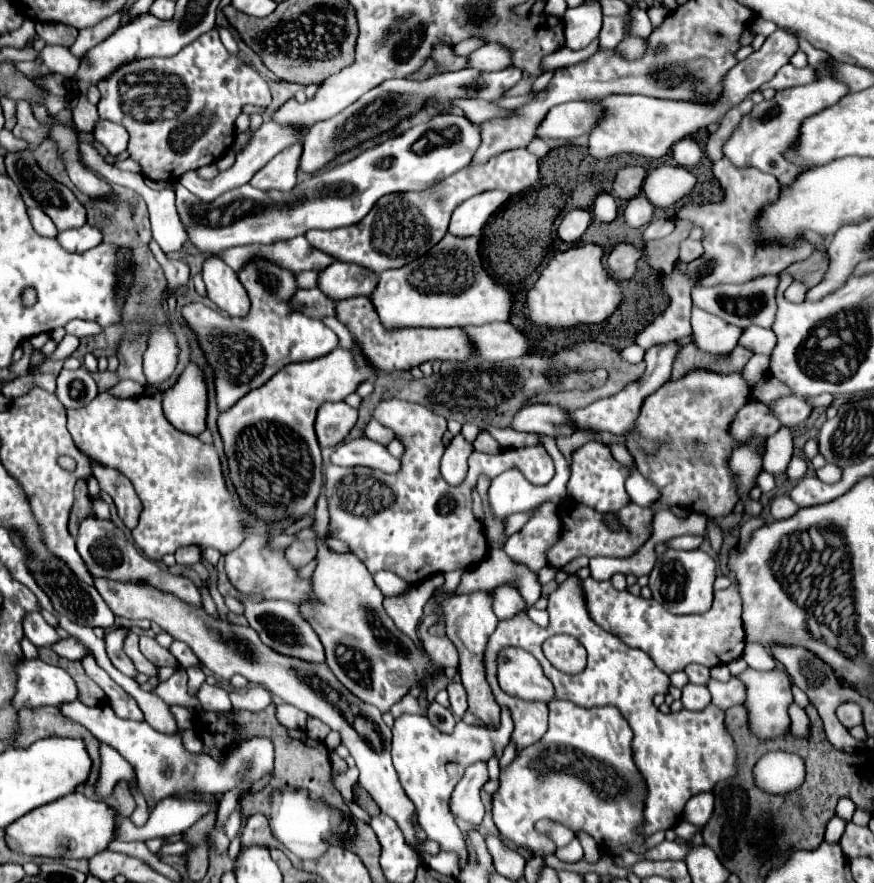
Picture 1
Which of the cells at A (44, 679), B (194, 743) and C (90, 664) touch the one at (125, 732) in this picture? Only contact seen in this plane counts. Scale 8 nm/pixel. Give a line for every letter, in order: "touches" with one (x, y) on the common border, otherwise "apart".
A: touches (68, 702)
B: touches (183, 742)
C: touches (122, 717)

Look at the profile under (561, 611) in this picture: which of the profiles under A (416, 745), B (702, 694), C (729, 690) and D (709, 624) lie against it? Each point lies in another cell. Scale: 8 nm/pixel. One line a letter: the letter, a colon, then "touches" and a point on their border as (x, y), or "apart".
A: touches (511, 719)
B: touches (696, 710)
C: touches (717, 706)
D: touches (616, 635)

